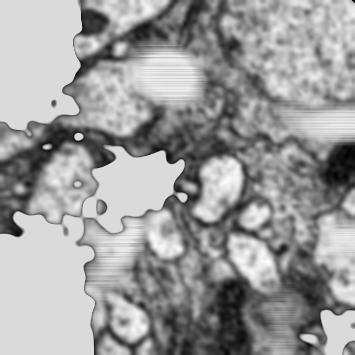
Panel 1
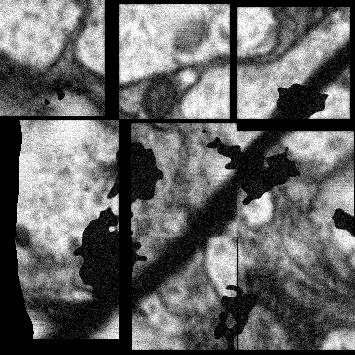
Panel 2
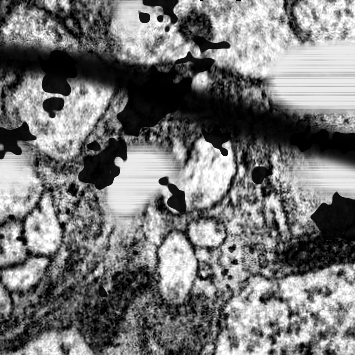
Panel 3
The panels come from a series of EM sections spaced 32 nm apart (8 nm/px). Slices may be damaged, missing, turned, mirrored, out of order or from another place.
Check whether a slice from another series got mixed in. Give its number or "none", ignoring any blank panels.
none

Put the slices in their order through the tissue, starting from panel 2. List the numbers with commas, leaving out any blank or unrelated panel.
2, 3, 1

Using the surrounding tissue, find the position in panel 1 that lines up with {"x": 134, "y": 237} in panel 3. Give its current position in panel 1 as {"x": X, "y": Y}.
{"x": 201, "y": 264}

